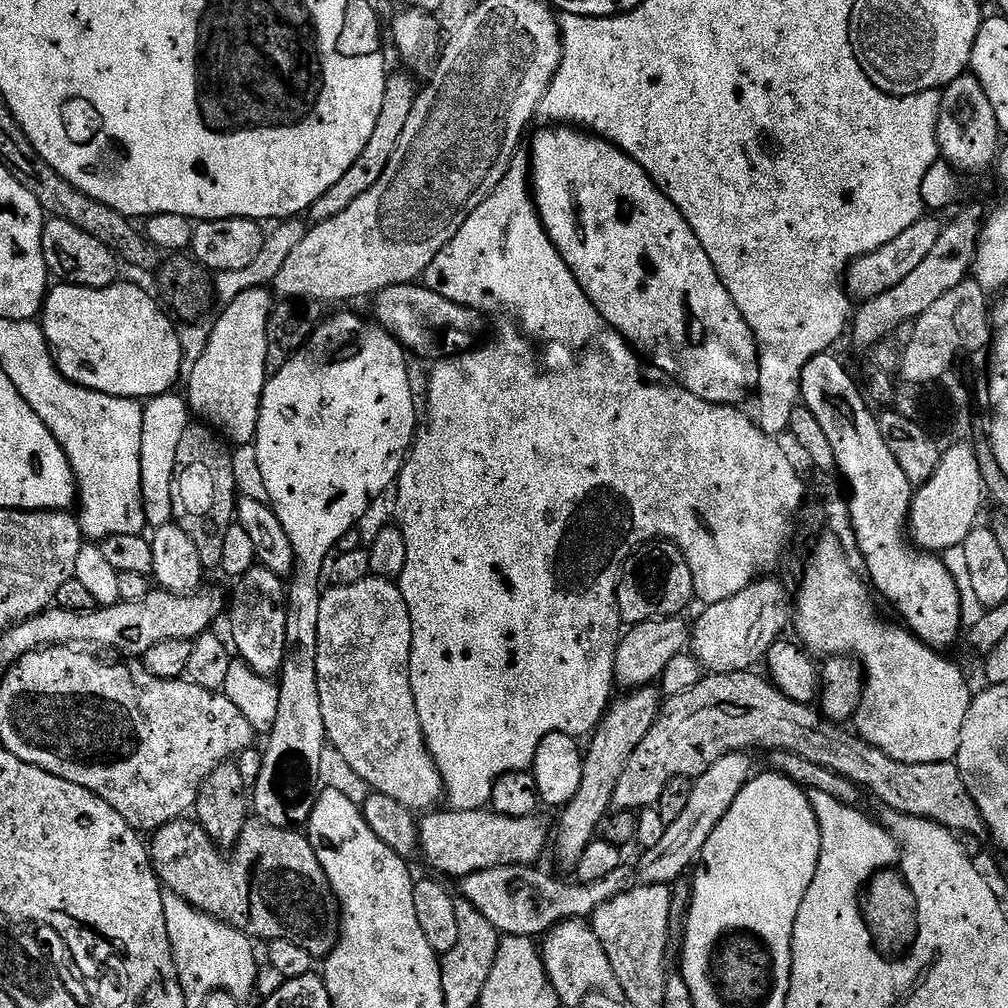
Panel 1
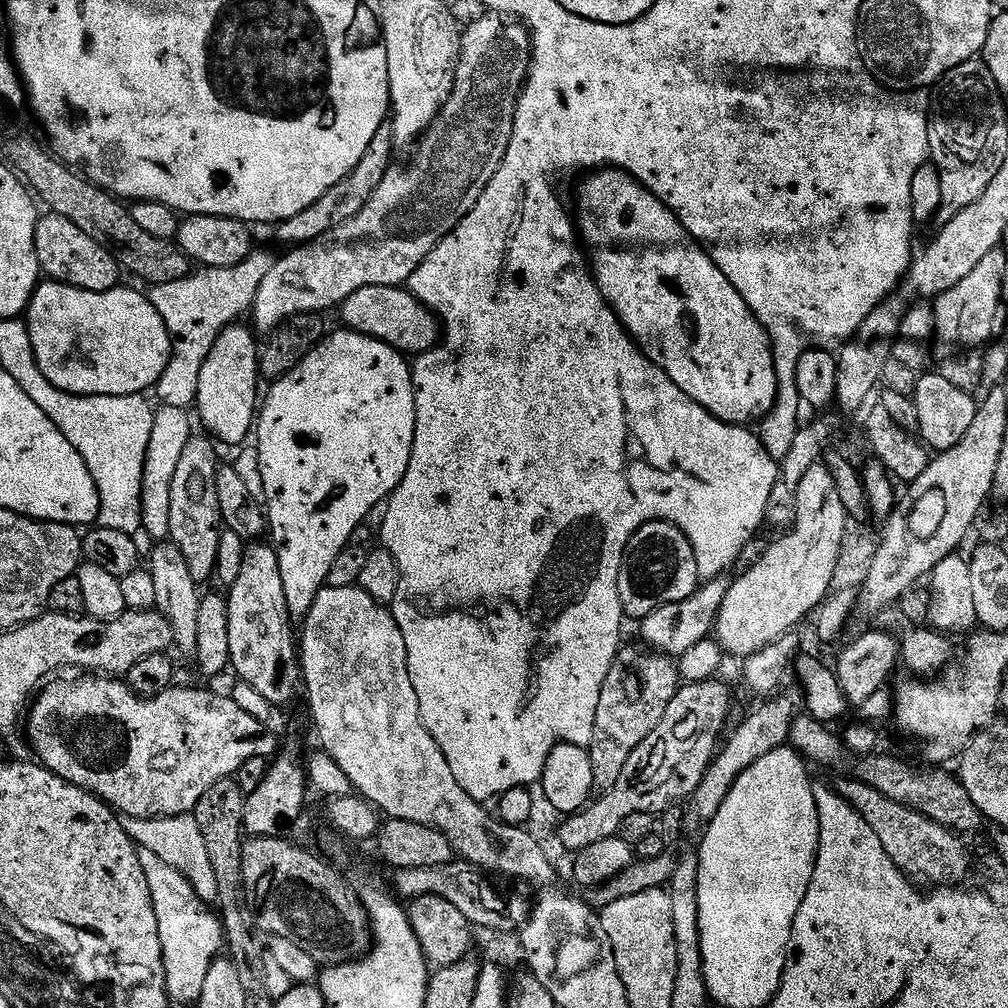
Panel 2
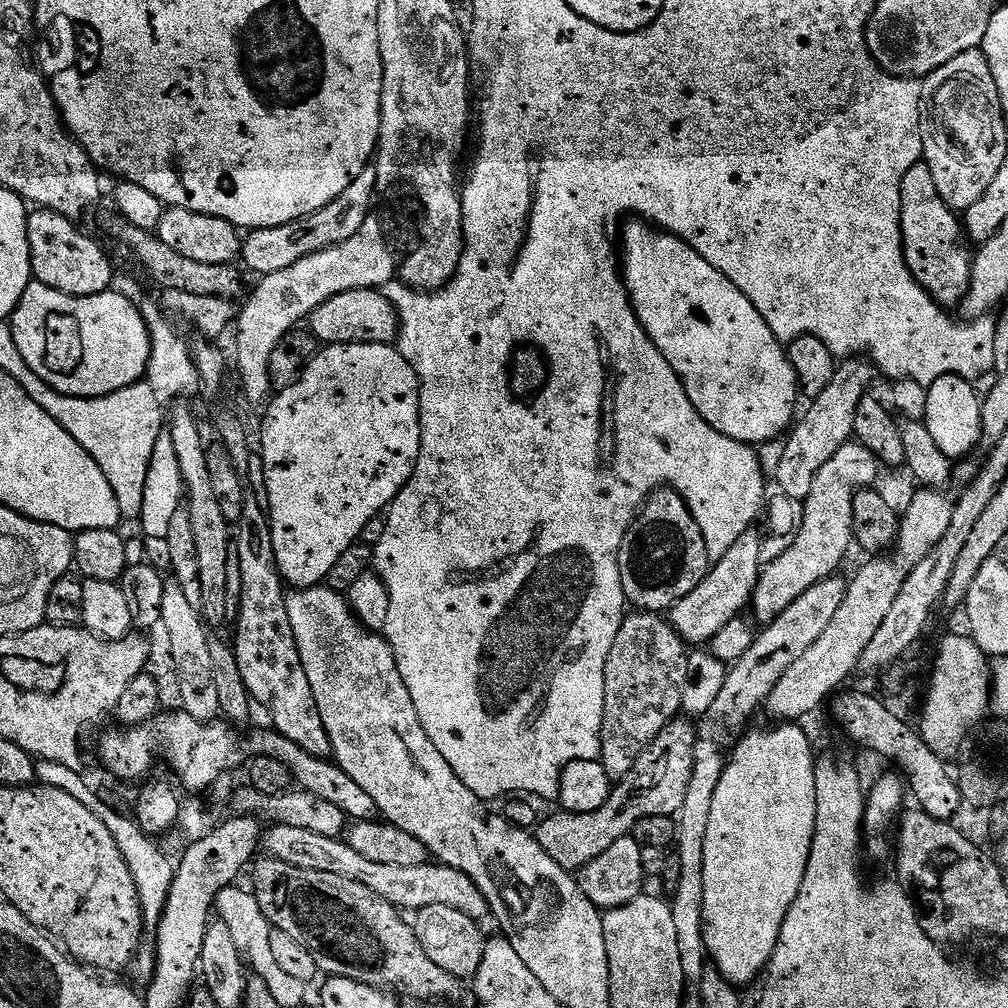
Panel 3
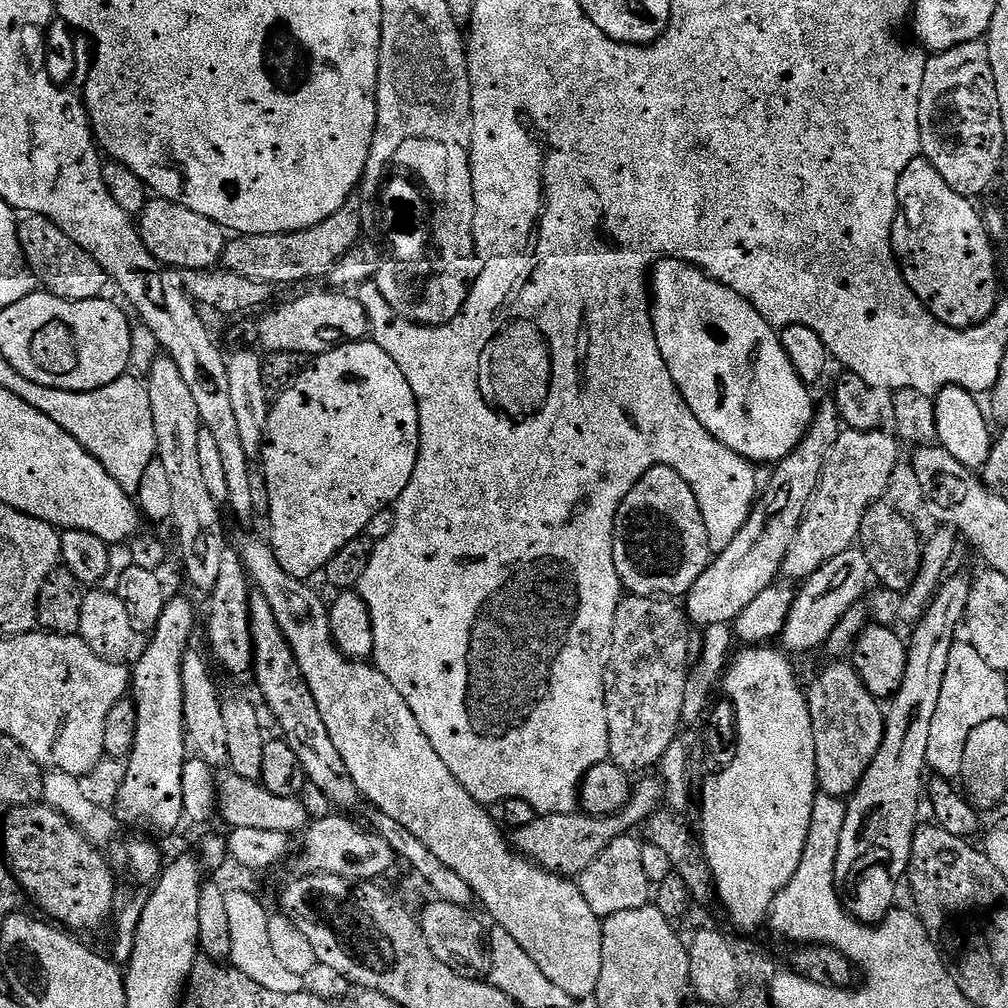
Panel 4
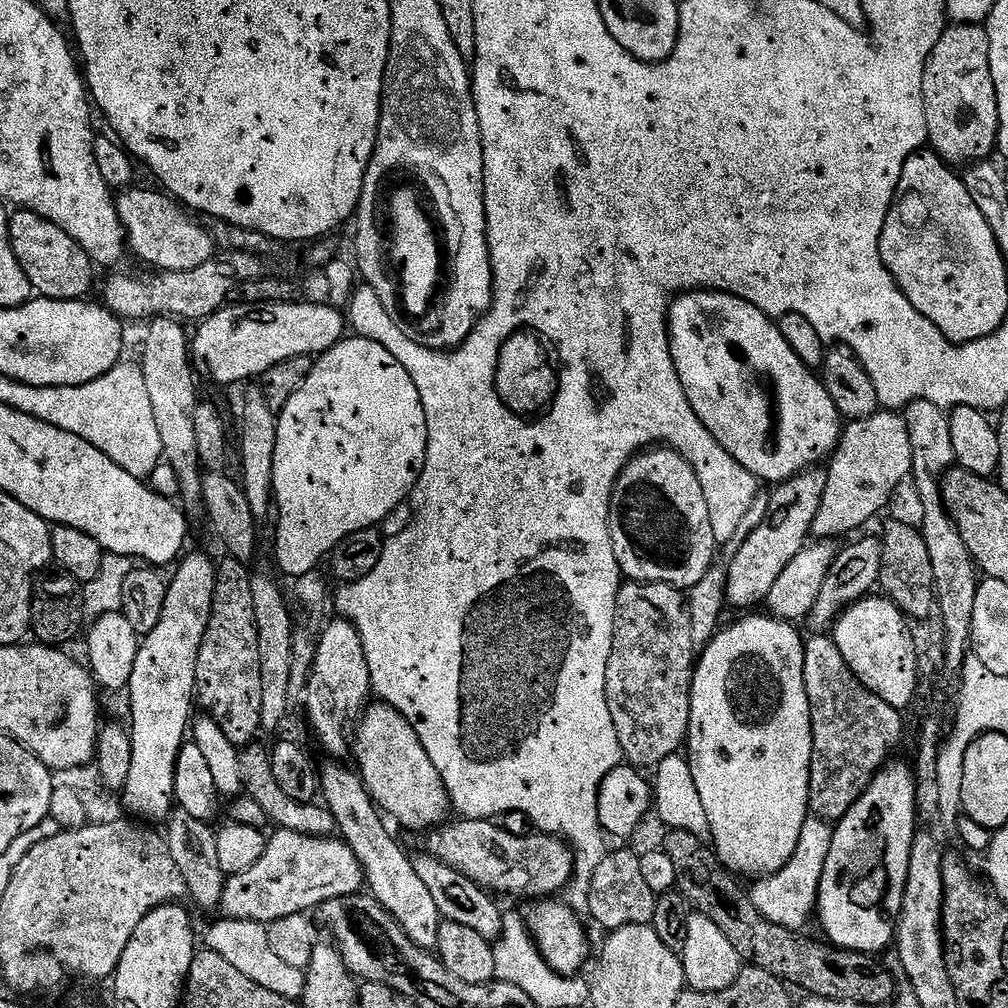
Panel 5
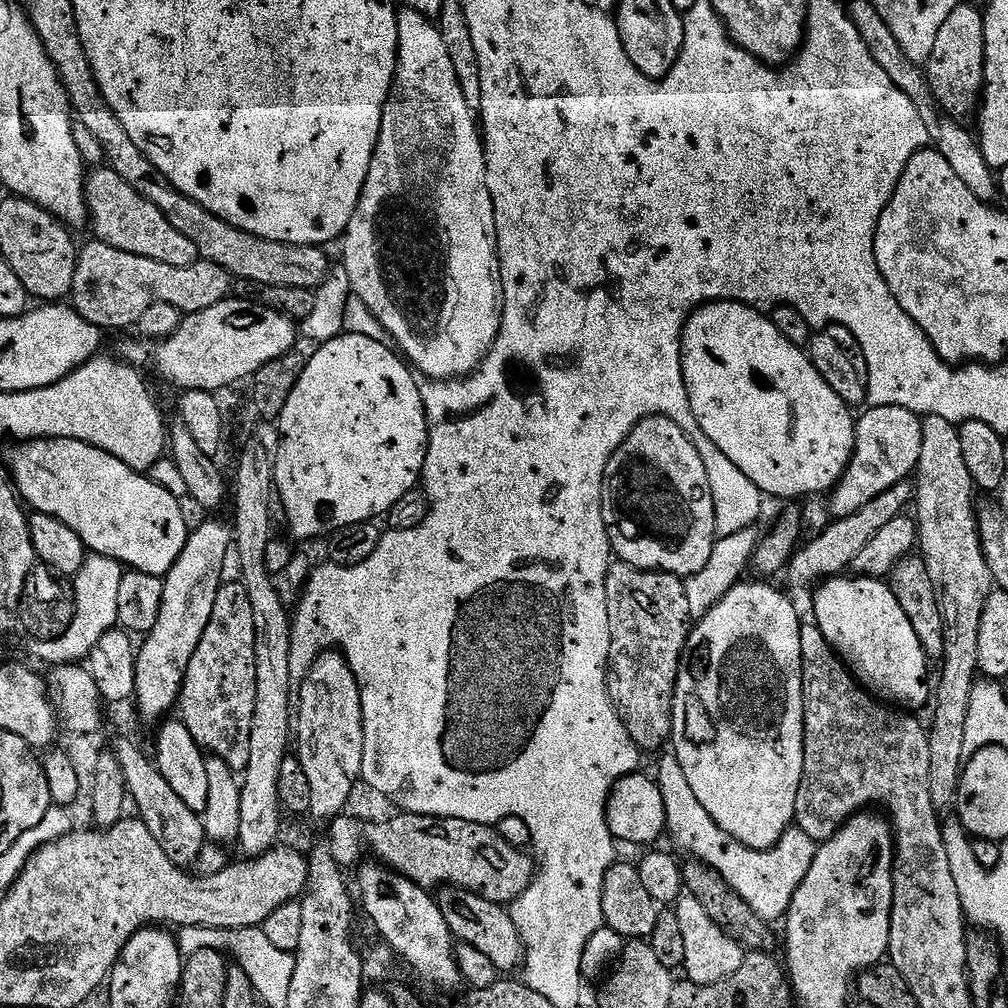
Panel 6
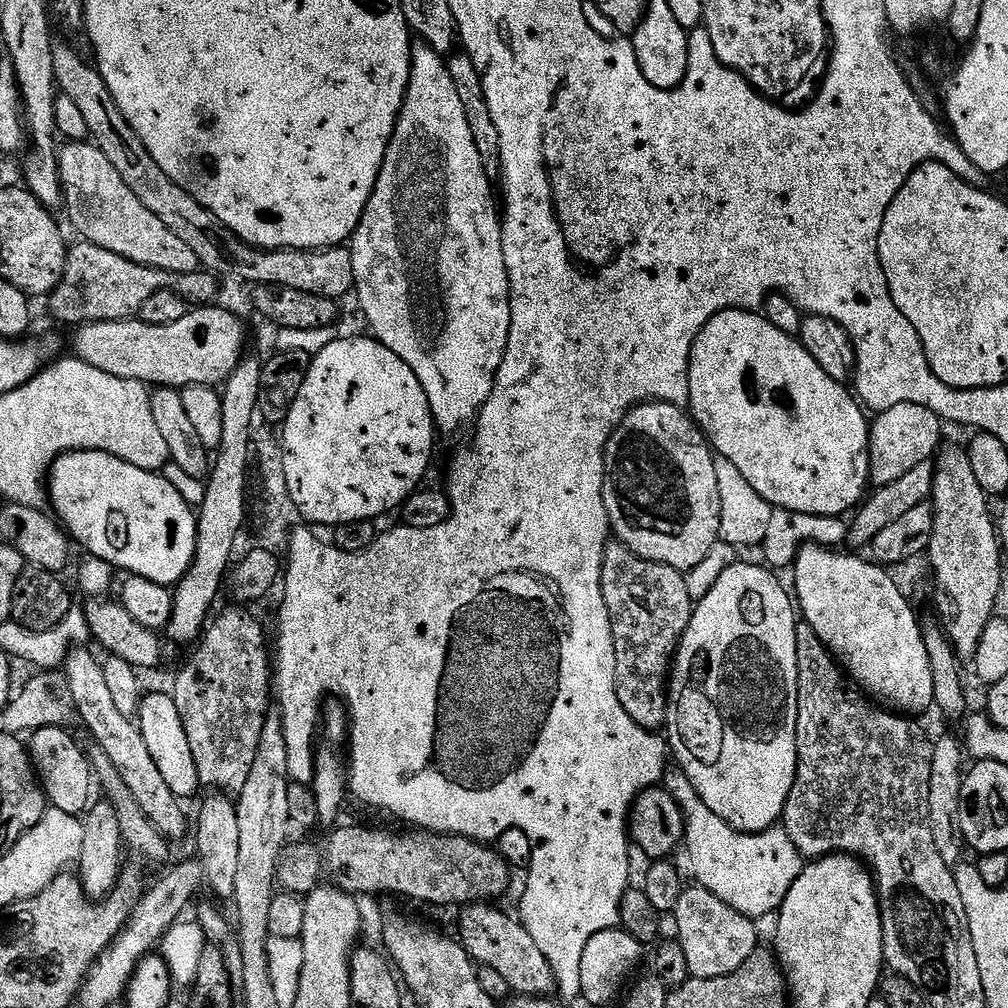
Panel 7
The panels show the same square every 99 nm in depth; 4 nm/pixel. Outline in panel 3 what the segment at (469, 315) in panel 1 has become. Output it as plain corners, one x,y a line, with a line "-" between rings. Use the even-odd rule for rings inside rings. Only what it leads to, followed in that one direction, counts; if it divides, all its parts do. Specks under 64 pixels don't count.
359,288
346,294
338,294
310,317
310,330
321,345
330,344
391,344
397,343
400,334
400,319
396,307
385,298
383,291
375,288

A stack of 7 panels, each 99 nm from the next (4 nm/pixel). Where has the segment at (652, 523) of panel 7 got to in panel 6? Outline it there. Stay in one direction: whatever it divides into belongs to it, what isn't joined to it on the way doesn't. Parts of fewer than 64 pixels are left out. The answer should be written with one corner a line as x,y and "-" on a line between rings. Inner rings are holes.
651,416
642,422
638,422
638,426
634,426
634,430
625,438
622,446
618,446
618,450
610,458
610,462
606,466
604,493
602,494
602,522
606,522
608,541
612,544
613,553
623,563
635,568
641,568
647,572
665,572
681,578
698,575
702,568
706,566
706,562
709,561
711,551
714,550
718,539
716,523
714,522
715,509
714,498
710,490
710,477
706,475
706,462
702,458
702,454
698,454
698,446
694,446
694,442
685,434
682,426
678,426
678,422
670,422
670,418
665,416

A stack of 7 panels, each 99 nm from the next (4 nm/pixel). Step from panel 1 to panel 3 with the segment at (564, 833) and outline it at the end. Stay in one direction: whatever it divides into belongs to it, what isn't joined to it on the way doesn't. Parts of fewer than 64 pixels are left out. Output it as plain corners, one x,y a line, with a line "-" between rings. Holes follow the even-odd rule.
643,610
625,615
618,630
618,638
614,638
614,646
610,646
610,658
606,658
604,675
606,698
600,735
599,762
613,782
630,774
634,762
638,762
638,758
652,745
654,738
658,738
664,727
681,715
689,653
684,640
672,629
671,623
663,615

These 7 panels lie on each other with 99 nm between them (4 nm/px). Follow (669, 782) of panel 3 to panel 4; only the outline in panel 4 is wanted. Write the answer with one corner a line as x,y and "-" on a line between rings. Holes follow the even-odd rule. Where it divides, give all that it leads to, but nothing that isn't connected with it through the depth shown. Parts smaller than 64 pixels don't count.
659,779
644,780
632,790
628,807
615,816
589,816
587,814
560,814
558,816
537,815
530,826
515,829
511,833
510,843
517,853
523,854
539,868
565,878
579,877
581,872
606,850
608,843
619,836
629,835
633,830
647,822
661,807
664,797
664,785

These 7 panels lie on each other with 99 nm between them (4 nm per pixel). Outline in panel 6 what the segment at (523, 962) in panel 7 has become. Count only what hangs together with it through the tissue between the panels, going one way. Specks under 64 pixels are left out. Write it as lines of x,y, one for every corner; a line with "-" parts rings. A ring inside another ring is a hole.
455,886
442,888
437,895
437,904
453,937
459,943
481,951
502,974
513,973
510,971
517,971
523,965
524,944
518,934
515,917
503,905
487,902
486,898

